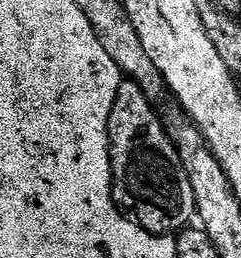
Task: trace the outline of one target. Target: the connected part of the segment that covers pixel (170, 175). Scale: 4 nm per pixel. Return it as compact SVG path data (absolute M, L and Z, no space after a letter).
M131 80L121 81L118 96L114 96L114 108L110 108L108 125L108 147L110 148L110 168L112 169L112 200L132 221L151 234L175 235L196 218L194 188L182 168L182 160L164 127L164 119L157 107L144 95L142 88Z

